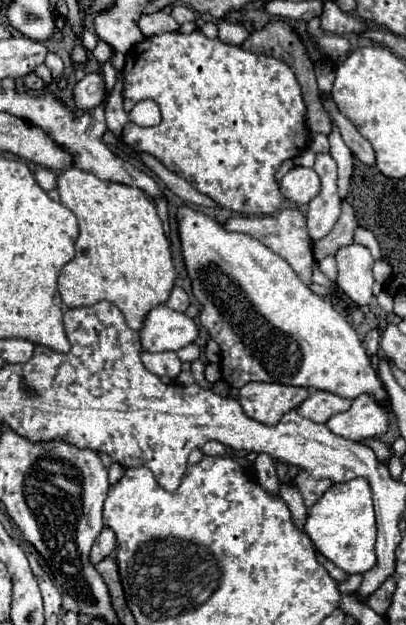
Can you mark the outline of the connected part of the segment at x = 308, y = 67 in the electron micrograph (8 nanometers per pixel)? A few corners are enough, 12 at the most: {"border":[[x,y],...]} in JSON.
{"border":[[282,20],[252,32],[244,50],[274,56],[294,70],[312,132],[330,134],[314,62]]}

